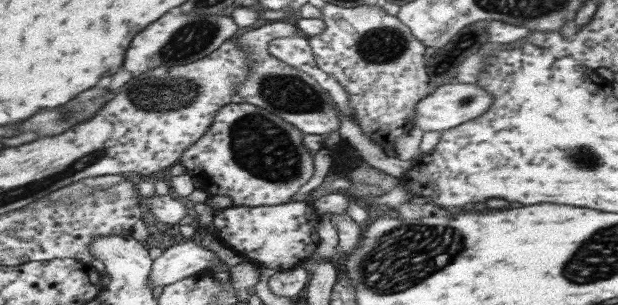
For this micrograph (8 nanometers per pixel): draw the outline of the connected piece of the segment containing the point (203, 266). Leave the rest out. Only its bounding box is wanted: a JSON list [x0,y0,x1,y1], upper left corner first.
[150,242,224,288]

